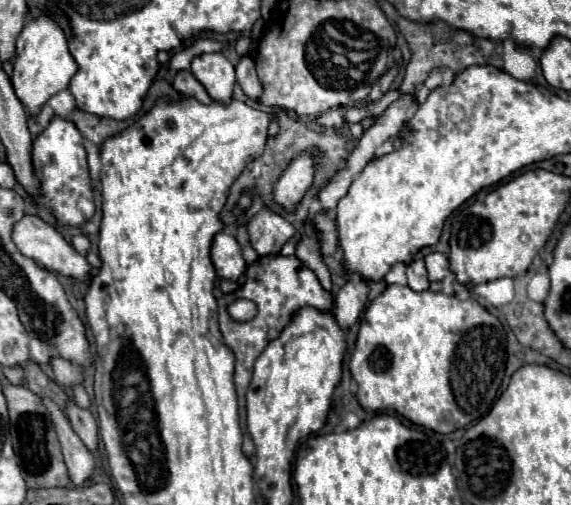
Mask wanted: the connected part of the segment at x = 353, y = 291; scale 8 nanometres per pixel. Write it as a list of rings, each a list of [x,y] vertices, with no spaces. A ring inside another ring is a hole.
[[[364,279],[348,281],[336,295],[334,317],[342,329],[350,329],[358,319],[368,299],[368,285]]]

